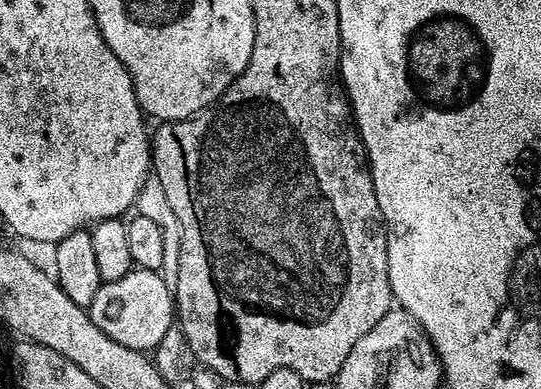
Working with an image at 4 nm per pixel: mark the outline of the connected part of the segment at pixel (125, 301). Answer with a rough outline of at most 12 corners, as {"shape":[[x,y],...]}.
{"shape":[[160,271],[101,282],[86,310],[118,345],[152,353],[173,330]]}

